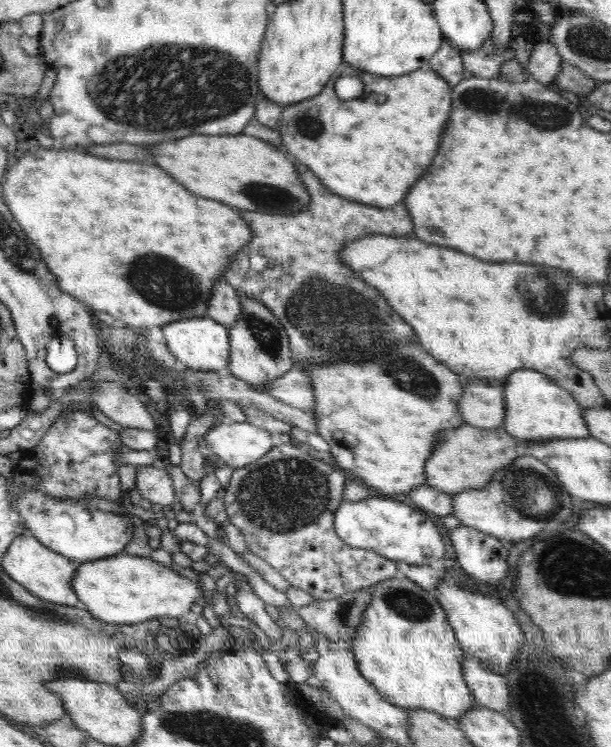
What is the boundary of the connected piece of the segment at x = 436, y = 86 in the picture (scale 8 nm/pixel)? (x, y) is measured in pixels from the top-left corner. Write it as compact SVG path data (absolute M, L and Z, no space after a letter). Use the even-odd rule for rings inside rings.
M343 63L316 96L283 107L282 119L276 130L291 158L306 164L334 194L355 203L379 209L390 208L404 200L412 184L428 172L434 156L438 154L440 138L452 112L452 89L431 69L409 72L406 76L380 78ZM342 76L358 76L364 83L364 92L354 100L340 100L334 88Z

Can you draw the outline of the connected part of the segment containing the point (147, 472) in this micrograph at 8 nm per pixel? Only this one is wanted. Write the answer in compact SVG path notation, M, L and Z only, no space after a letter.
M152 465L139 466L135 488L156 508L170 510L175 507L176 491L166 470L158 469Z

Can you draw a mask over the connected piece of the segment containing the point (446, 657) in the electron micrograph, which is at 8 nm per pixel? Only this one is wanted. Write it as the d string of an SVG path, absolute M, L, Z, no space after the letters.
M402 576L382 580L372 585L368 591L373 597L372 603L362 614L358 636L350 644L362 677L370 681L384 699L397 707L407 710L422 708L453 722L462 718L464 712L478 706L470 687L464 681L462 667L464 651L460 647L452 625L448 623L446 611L437 602L433 592Z

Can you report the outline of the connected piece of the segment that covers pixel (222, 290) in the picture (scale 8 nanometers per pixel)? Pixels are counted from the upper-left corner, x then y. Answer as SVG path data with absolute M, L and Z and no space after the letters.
M223 278L218 280L208 298L208 310L205 316L227 327L232 326L242 316L241 296L242 293Z

